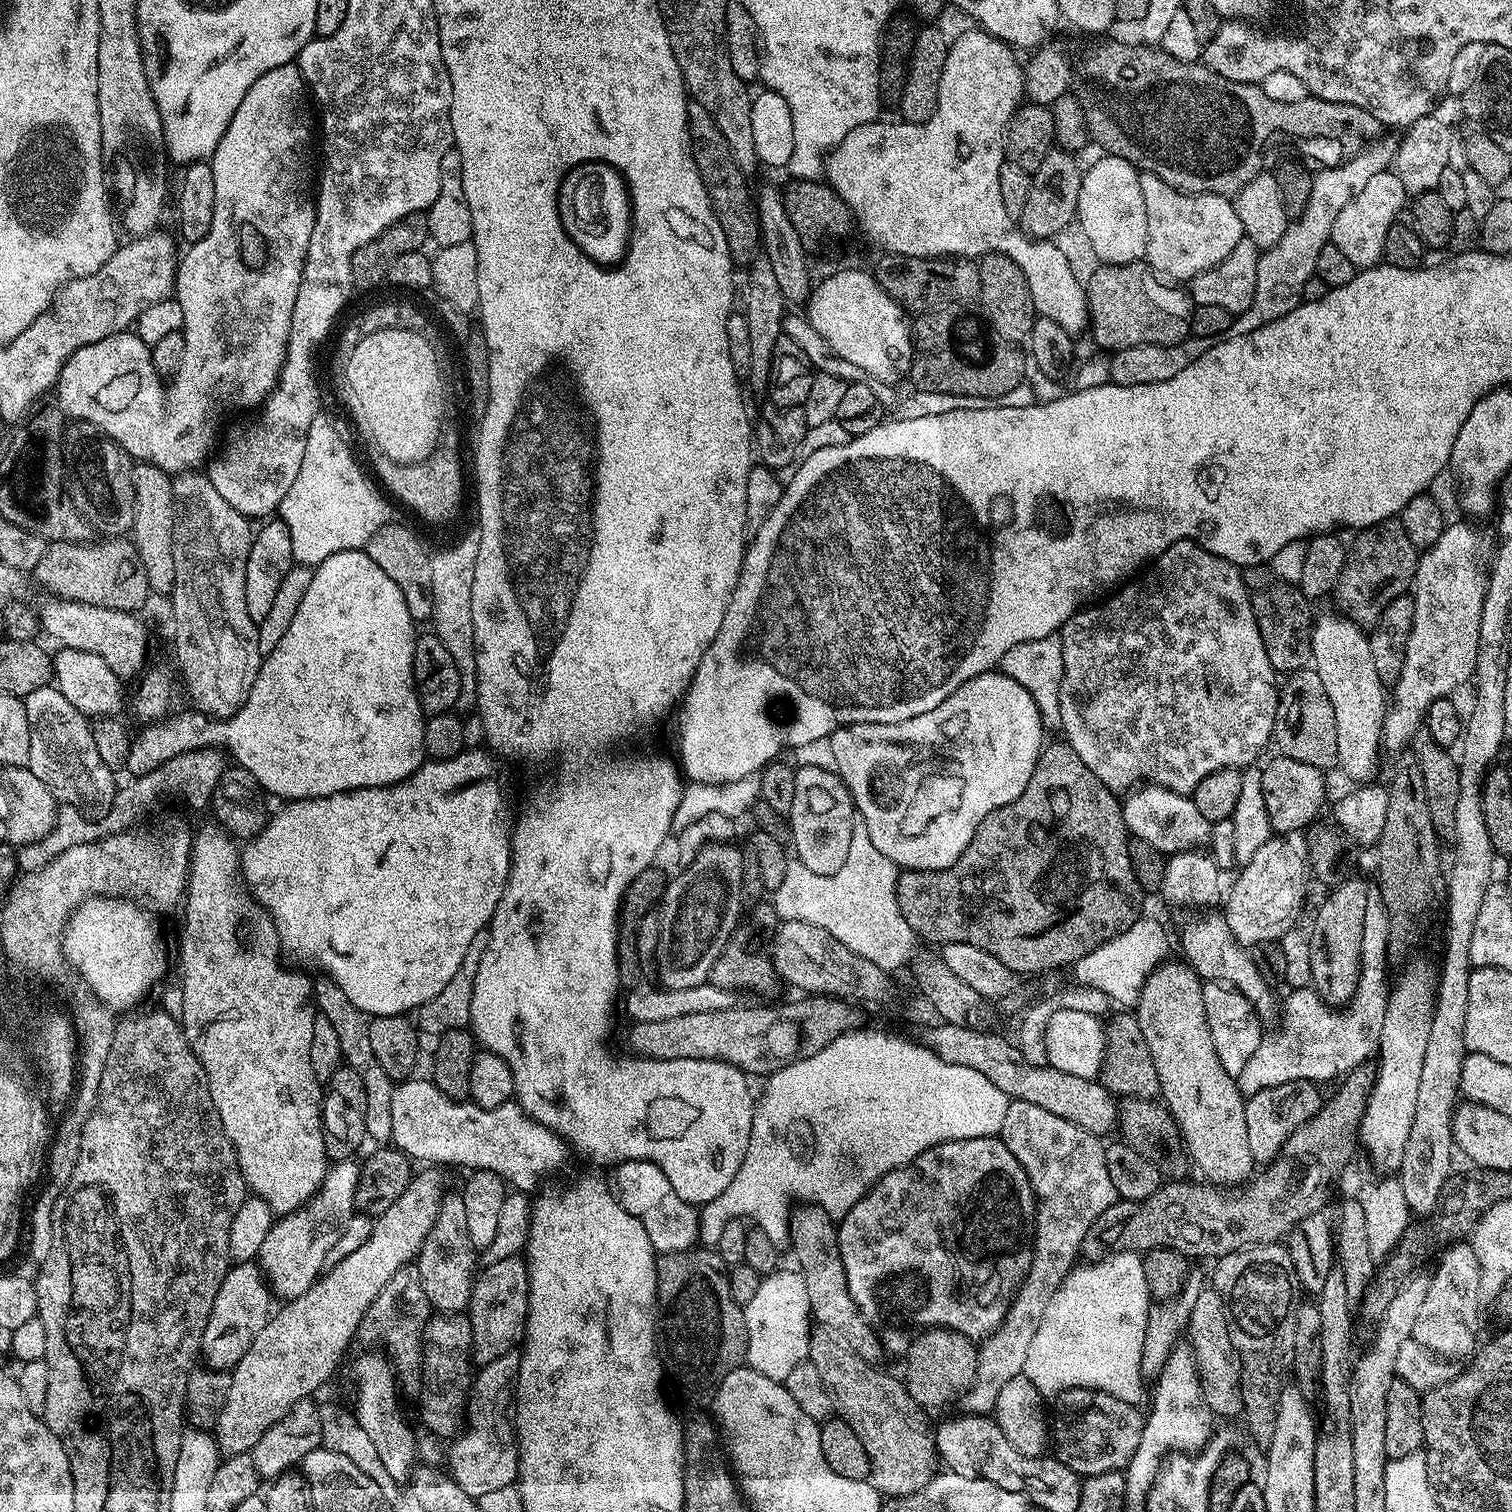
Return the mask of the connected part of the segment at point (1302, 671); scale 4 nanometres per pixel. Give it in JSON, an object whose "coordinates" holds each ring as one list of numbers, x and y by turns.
{"coordinates":[[1309,666,1299,668,1291,673,1288,680,1279,685,1276,701,1276,731,1274,744,1277,744,1279,755,1289,756,1298,762,1306,762,1306,766,1314,766,1321,770,1335,769,1338,764,1338,730,1334,726,1334,706,1330,706,1330,698,1322,687,1322,678,1318,678,1315,668]]}

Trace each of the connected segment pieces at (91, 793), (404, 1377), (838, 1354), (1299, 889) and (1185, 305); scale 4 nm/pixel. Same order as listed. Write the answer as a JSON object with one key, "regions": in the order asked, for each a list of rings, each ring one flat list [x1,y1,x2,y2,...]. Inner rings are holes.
{"regions":[[[54,686,34,690,34,694,23,697,23,702,26,706,26,722,30,722,30,758,26,767,34,774,34,778,45,784,60,804,73,804,81,810,89,810,95,804,108,806,118,791,118,783,112,777,115,776,113,769,108,768,102,758,98,758,89,717,74,710,74,706,70,706,70,702,66,702,66,698,62,698]],[[413,1262,411,1264,407,1264,406,1266,402,1266,398,1270,394,1270,394,1274,390,1278,390,1282,386,1282,386,1286,382,1286,382,1294,378,1294,378,1298,374,1298,374,1302,366,1310,363,1322,360,1323,360,1331,358,1336,361,1341,364,1339,365,1342,368,1343,368,1346,376,1346,372,1344,385,1344,385,1346,388,1347,388,1349,386,1349,386,1355,388,1359,391,1360,393,1368,396,1369,398,1384,402,1389,403,1395,405,1392,406,1395,415,1397,422,1387,422,1353,424,1351,424,1332,427,1330,428,1321,432,1319,433,1315,433,1306,426,1298,426,1286,422,1286,422,1274,420,1273,420,1265,419,1263]],[[828,1340,811,1341,810,1363,822,1374,822,1382,832,1399,835,1415,847,1422,850,1430,858,1434,862,1446,866,1446,866,1454,870,1458,872,1475,870,1482,885,1497,905,1496,922,1490,933,1480,938,1471,936,1454,936,1438,933,1425,928,1425,925,1409,921,1408,914,1398,910,1398,905,1381,895,1380,888,1372,879,1372,875,1363,863,1360,851,1348,843,1343,831,1344]],[[1273,838,1265,842,1254,853,1254,858,1239,869,1232,889,1227,889,1226,899,1222,904,1222,915,1226,918,1226,926,1230,926,1230,934,1239,944,1251,946,1258,942,1279,941,1291,928,1297,927,1300,907,1304,904,1304,872,1306,876,1306,860,1301,849,1296,849,1288,838]],[[1144,260,1096,266,1088,280,1086,276,1090,333,1096,348,1115,354,1130,346,1176,344,1187,339,1194,305,1191,295,1180,288,1161,279]]]}

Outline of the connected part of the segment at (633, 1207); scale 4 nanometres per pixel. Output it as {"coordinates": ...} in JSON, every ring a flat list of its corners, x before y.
{"coordinates":[[625,1160,623,1164,615,1165,614,1172,614,1195,621,1207,640,1220,646,1230,646,1238,650,1238,653,1252,687,1252,697,1243,697,1209,678,1198,678,1194,670,1186,666,1174,662,1174,659,1166,649,1160]]}

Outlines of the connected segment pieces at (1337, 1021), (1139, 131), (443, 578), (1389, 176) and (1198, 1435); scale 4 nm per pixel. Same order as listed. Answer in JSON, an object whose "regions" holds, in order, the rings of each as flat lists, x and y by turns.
{"regions":[[[1369,887,1366,894,1366,922,1362,926,1362,958,1360,959,1360,977,1358,978,1358,986,1354,990,1352,999,1347,1004,1343,1005,1342,1010,1339,1007,1327,1004,1315,988,1307,986,1304,988,1291,989,1290,995,1284,1000,1284,1025,1280,1028,1280,1033,1277,1036,1261,1039,1258,1050,1254,1050,1254,1054,1250,1054,1250,1060,1246,1062,1246,1067,1242,1069,1242,1074,1236,1076,1236,1084,1240,1087,1240,1092,1245,1098,1258,1094,1258,1090,1263,1088,1273,1088,1274,1086,1282,1086,1286,1082,1294,1082,1295,1080,1310,1080,1313,1082,1321,1082,1320,1080,1332,1080,1343,1078,1350,1070,1354,1070,1354,1066,1365,1063,1369,1058,1377,1055,1380,1047,1380,1035,1382,1034,1382,1022,1386,1018,1386,1006,1388,1005,1388,996,1390,993,1390,980,1388,982,1388,960,1390,961,1390,953,1388,951,1388,919,1386,918,1386,910,1384,903,1380,897,1379,888]],[[1143,43,1140,44,1100,44,1093,52,1086,53,1081,58,1080,64,1078,60,1074,68,1074,95,1082,106,1082,114,1086,114,1086,126,1093,145,1097,144,1100,150,1103,150,1107,155,1126,158,1126,162,1133,164,1140,172,1149,172,1162,178,1162,182,1166,182,1171,188,1176,188,1179,192,1193,194,1205,192,1206,194,1232,198,1235,197,1236,193,1241,192,1255,176,1261,175,1267,169,1264,167,1268,164,1268,155,1271,152,1280,152,1283,148,1289,148,1292,151,1289,153,1295,154,1305,161,1313,160,1316,166,1320,168,1336,168,1339,164,1344,164,1347,160,1355,158,1359,152,1363,152,1369,144,1381,135,1380,124,1375,120,1377,117,1353,104,1326,102,1317,96,1310,95,1305,96,1302,102,1290,102,1289,104,1274,102,1272,98,1266,98,1264,89,1260,84,1230,82,1226,78,1222,78,1222,74,1214,74,1214,70,1204,67,1203,63,1179,61,1178,58,1168,56,1163,50,1145,46]],[[475,535,464,536,460,544,432,556,432,589,436,599,434,628,445,637,452,636,450,658,454,658,454,666,458,666,462,678,462,690,456,703,456,708,461,713,468,711,471,713,476,706,476,643,474,622,470,614,470,590,474,582,474,566,478,558,479,545,480,541]],[[1395,171,1374,174,1374,178,1370,178,1370,182,1366,182,1366,186,1362,186,1362,190,1358,190,1352,200,1346,202,1346,206,1342,206,1342,214,1334,218,1330,243,1338,246,1338,250,1342,250,1342,254,1354,262,1357,270,1375,268,1384,260,1386,234,1390,234,1390,226,1401,215,1400,207,1404,200,1406,204,1406,193]],[[1181,1342,1170,1354,1166,1366,1155,1377,1156,1390,1152,1398,1152,1409,1147,1409,1142,1442,1134,1450,1127,1468,1123,1469,1126,1482,1126,1504,1129,1509,1143,1509,1148,1503,1148,1495,1156,1481,1156,1475,1162,1470,1166,1457,1173,1452,1195,1454,1207,1444,1214,1435,1212,1420,1214,1414,1202,1392,1200,1371,1196,1365,1196,1351,1191,1343]]]}

